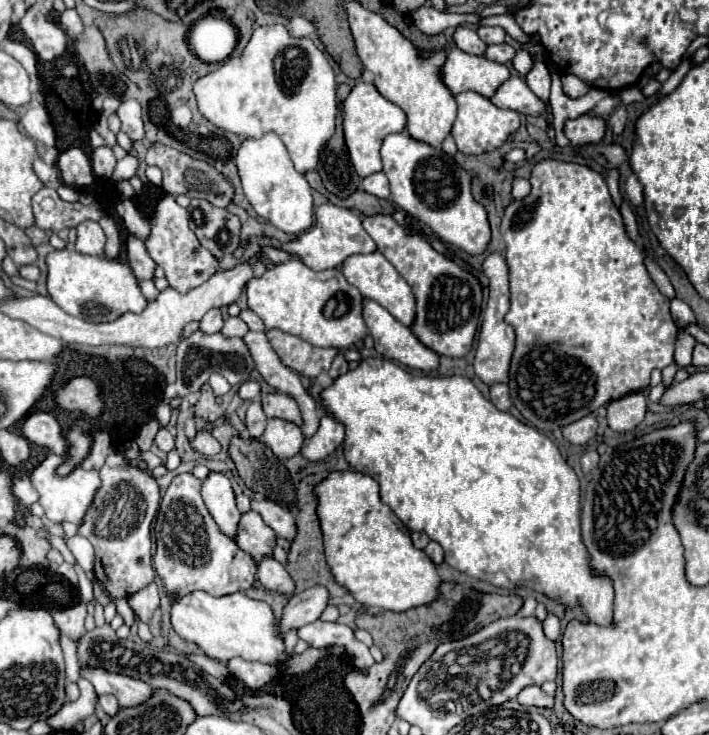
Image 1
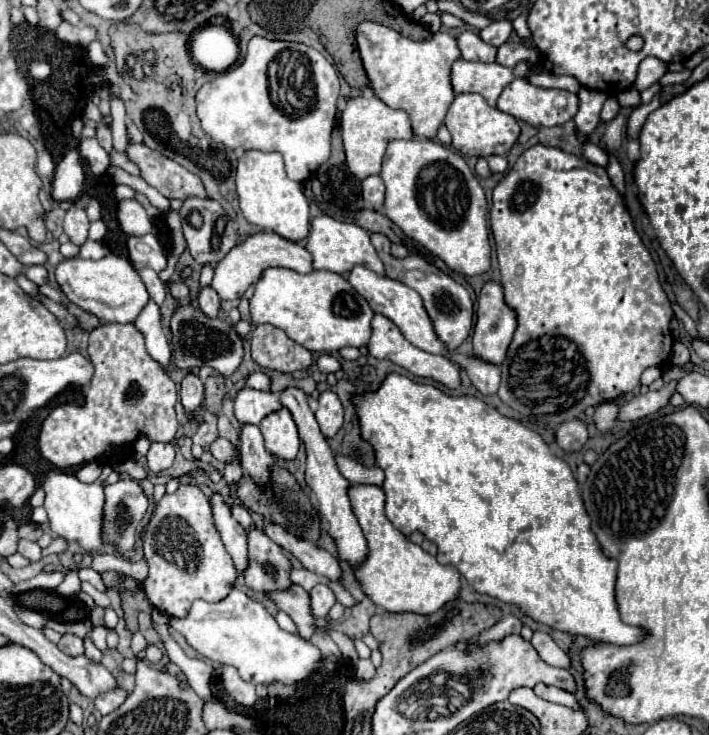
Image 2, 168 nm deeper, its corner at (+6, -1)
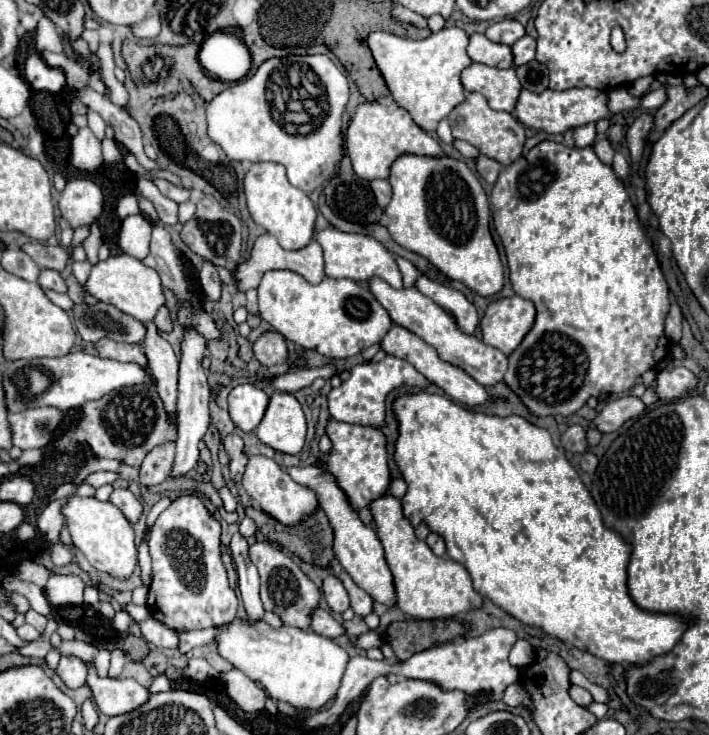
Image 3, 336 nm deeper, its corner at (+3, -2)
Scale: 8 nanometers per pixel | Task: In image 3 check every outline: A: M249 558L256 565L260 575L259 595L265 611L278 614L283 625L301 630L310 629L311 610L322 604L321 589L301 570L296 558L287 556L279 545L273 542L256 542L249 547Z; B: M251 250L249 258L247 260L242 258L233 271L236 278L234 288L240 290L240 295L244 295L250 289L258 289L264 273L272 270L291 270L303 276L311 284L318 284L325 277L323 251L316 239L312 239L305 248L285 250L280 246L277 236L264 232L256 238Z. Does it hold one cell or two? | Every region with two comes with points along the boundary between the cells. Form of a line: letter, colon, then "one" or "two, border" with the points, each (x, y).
A: one
B: one

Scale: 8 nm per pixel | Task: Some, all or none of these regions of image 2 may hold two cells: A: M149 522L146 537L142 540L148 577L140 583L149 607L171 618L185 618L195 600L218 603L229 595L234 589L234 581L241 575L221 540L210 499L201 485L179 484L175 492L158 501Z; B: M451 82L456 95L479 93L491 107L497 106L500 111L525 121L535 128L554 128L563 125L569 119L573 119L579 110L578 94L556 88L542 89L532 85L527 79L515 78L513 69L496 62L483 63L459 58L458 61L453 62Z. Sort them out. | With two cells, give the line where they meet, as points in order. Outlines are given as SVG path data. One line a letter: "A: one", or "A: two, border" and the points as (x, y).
A: one
B: two, border (515, 79), (500, 93), (496, 105)

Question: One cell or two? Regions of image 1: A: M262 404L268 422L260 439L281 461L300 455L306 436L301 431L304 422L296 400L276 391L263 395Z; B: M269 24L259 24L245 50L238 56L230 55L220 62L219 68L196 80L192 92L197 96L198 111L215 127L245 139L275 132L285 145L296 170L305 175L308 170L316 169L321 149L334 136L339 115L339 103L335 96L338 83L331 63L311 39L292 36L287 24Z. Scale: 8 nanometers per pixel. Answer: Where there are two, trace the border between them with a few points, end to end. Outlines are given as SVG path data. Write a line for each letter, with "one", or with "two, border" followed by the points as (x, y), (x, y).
A: two, border (268, 419), (279, 417), (300, 427)
B: one

